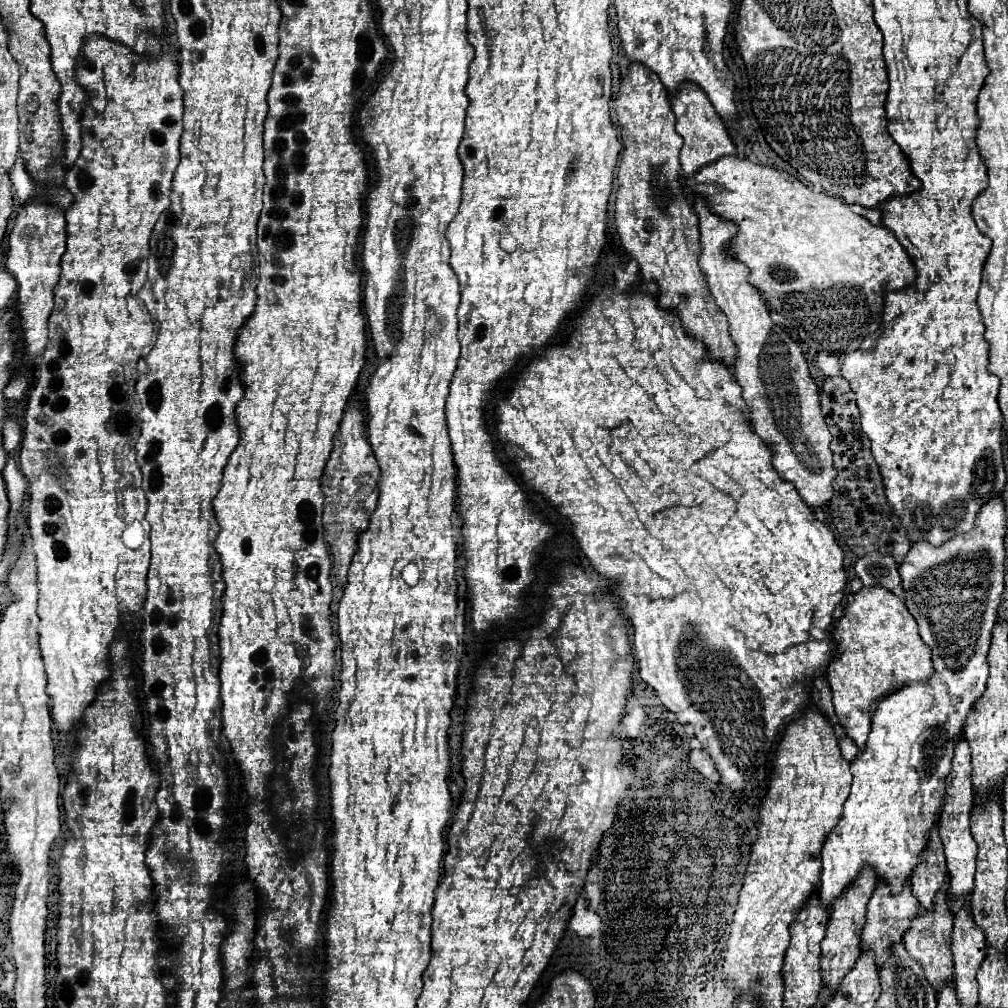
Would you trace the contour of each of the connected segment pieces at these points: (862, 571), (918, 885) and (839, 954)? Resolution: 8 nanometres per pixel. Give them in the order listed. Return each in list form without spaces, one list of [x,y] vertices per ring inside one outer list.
[[[874,552],[866,554],[856,562],[856,574],[864,582],[864,586],[882,586],[886,590],[894,590],[900,586],[900,574],[892,556]]]
[[[934,828],[930,834],[928,848],[924,852],[924,860],[918,864],[914,876],[910,878],[912,892],[924,910],[932,910],[934,896],[946,884],[946,878],[948,878],[946,858],[938,838],[938,828]]]
[[[870,868],[862,870],[862,874],[858,876],[858,880],[842,894],[842,898],[836,900],[836,904],[832,906],[830,912],[830,920],[828,920],[828,928],[826,928],[826,936],[822,940],[822,956],[820,956],[820,972],[822,972],[822,984],[836,994],[838,992],[838,984],[842,982],[842,978],[850,972],[850,968],[854,968],[856,960],[860,958],[862,950],[860,950],[860,934],[862,928],[866,924],[866,906],[868,900],[872,896],[876,888],[876,878],[874,872],[870,872]]]

